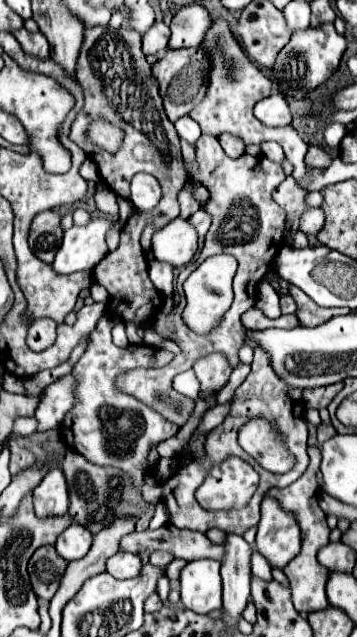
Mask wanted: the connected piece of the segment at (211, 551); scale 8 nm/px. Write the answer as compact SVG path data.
M164 525L160 529L146 529L142 533L134 531L128 537L120 541L120 551L128 551L134 555L148 553L152 555L154 551L166 551L176 559L200 559L200 557L210 557L210 559L224 559L224 547L210 543L210 539L202 533L190 533L190 531L180 531L174 529L174 525Z

